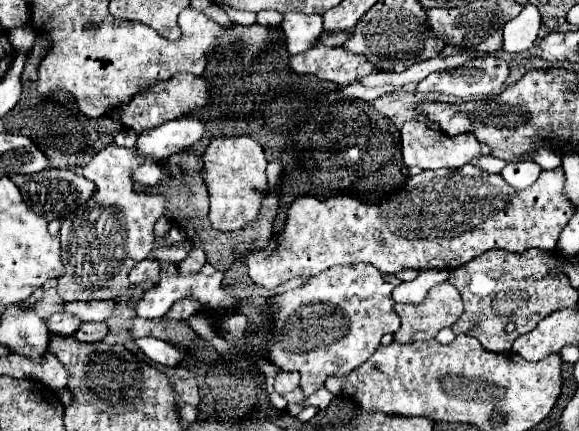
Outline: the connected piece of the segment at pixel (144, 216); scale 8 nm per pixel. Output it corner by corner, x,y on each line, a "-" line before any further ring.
107,144
103,150
99,150
89,164
81,168
81,174
91,180
97,186
95,196
81,206
75,214
65,218
61,222
61,252
63,252
63,264
65,264
65,276
57,280
57,292
65,302
73,300
109,300
121,294
127,294
129,290
129,270
139,262
145,260
151,252
153,244
153,226
155,222
165,214
165,202
163,196
155,194
143,194
133,190
131,172
143,162
151,160
139,160
135,156
135,148
119,148
115,144

